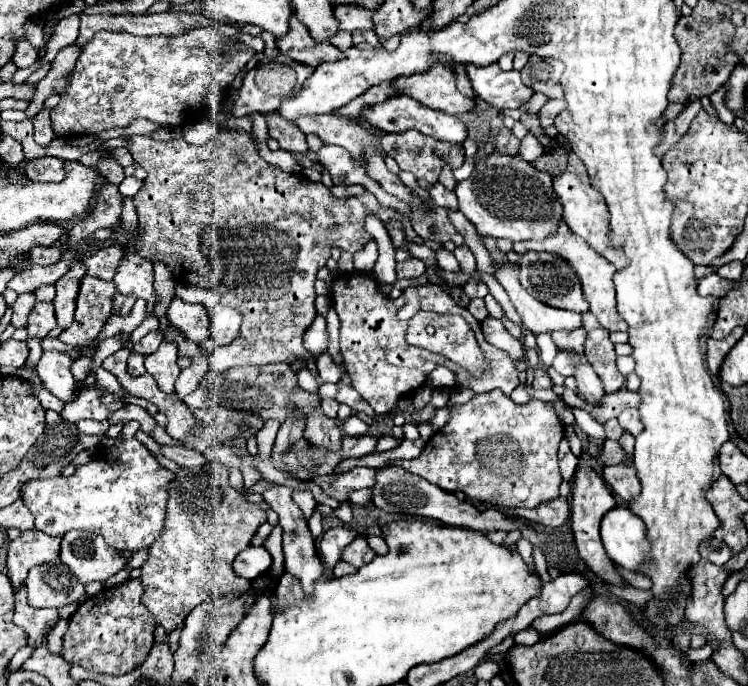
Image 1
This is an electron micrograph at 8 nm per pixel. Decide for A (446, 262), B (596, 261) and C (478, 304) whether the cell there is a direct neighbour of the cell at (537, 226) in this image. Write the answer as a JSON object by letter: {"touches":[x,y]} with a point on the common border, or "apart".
{"A":"apart","B":{"touches":[541,239]},"C":"apart"}

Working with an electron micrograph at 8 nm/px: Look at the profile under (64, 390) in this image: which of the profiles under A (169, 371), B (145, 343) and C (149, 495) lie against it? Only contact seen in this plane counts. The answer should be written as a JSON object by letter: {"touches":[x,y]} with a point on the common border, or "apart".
{"A":"apart","B":"apart","C":"apart"}

